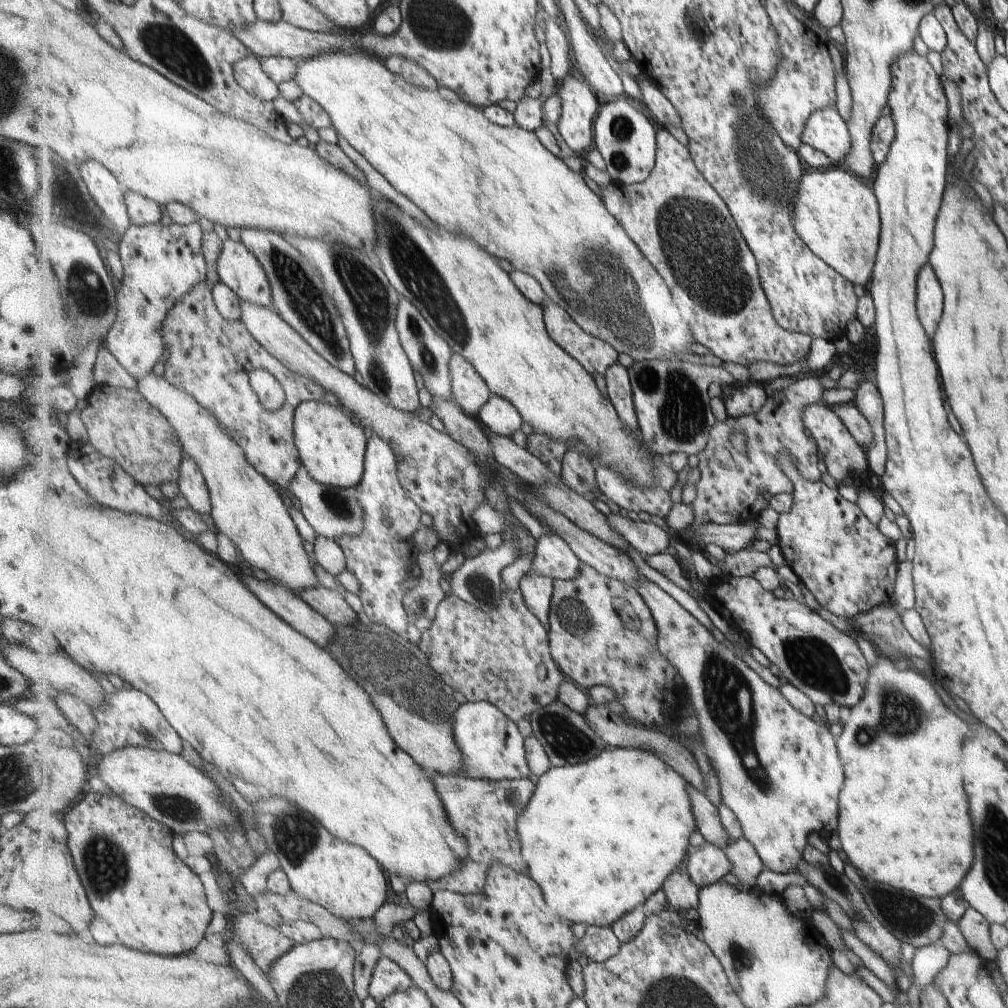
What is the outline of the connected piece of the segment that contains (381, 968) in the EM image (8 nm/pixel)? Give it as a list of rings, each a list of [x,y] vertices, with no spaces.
[[[381,957],[370,982],[370,996],[381,1003],[392,994],[409,990],[414,978],[391,957]]]

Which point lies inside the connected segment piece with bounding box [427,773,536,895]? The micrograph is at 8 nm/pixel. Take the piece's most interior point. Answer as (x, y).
(487, 812)

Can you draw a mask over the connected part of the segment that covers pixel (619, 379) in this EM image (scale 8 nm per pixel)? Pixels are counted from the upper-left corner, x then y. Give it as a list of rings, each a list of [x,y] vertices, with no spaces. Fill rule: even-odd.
[[[619,363],[610,366],[605,374],[605,381],[606,393],[614,402],[619,416],[629,429],[639,432],[640,422],[634,405],[634,392],[628,368]]]

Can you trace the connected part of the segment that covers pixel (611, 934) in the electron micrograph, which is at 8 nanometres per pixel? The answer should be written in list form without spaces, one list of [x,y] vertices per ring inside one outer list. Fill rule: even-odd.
[[[589,925],[574,948],[587,956],[588,960],[602,963],[615,956],[620,951],[621,944],[612,926]]]

